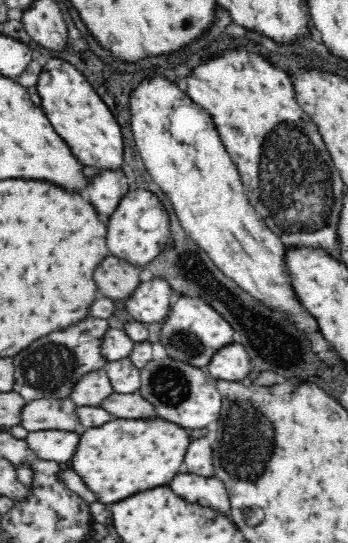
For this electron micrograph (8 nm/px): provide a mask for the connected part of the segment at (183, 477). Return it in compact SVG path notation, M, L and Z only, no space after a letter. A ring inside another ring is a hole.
M180 474L172 480L172 490L182 496L188 502L196 502L204 508L212 508L220 514L224 514L228 520L230 516L230 500L228 492L216 476L192 476L192 474Z

